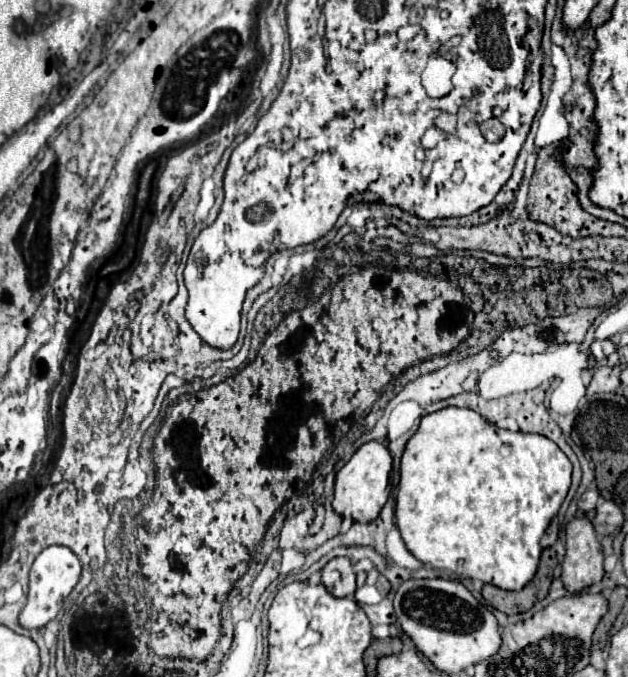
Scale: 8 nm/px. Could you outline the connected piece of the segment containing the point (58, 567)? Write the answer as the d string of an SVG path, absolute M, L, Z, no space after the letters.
M50 546L46 548L32 564L30 570L30 588L28 588L28 602L20 612L20 626L26 630L38 630L46 626L50 620L56 618L58 610L62 608L64 598L72 592L72 588L80 580L80 560L72 554L72 550L64 546Z

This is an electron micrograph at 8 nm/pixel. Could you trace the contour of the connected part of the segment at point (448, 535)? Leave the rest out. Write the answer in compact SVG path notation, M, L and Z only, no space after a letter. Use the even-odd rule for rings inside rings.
M442 408L426 414L406 444L396 496L398 530L406 548L424 564L516 592L536 574L540 538L568 494L570 476L570 460L546 436L500 430L470 408Z

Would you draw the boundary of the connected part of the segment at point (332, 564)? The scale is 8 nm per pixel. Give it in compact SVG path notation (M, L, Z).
M332 558L324 568L322 568L322 584L328 588L330 594L342 598L348 594L356 592L356 574L354 574L354 564L344 558Z

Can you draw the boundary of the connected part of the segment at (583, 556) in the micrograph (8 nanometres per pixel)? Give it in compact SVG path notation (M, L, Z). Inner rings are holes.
M586 516L584 518L574 518L572 522L568 522L564 532L566 556L564 556L564 562L562 562L562 582L564 582L568 592L580 592L580 590L600 582L602 576L604 576L604 568L600 566L604 562L604 554L600 556L602 546L596 538L592 522Z

